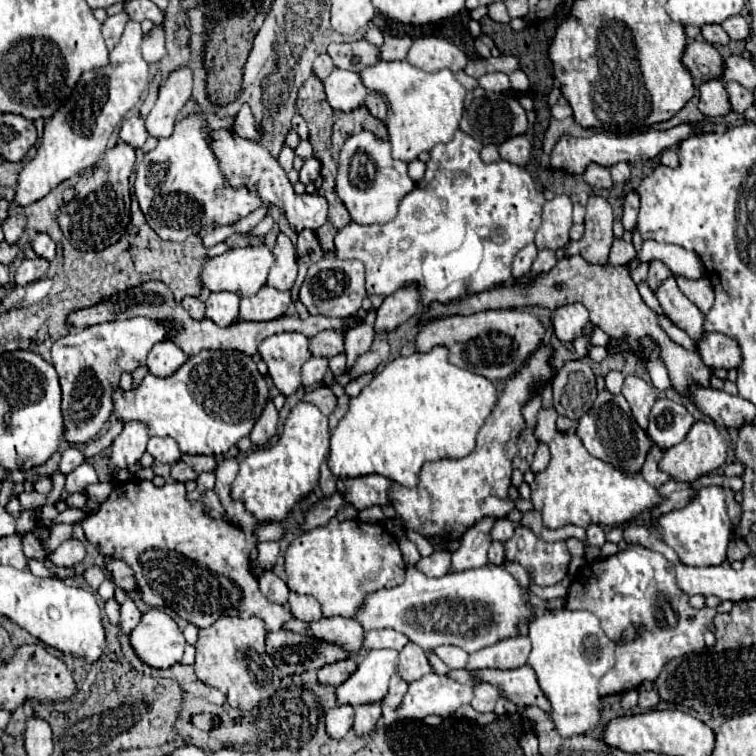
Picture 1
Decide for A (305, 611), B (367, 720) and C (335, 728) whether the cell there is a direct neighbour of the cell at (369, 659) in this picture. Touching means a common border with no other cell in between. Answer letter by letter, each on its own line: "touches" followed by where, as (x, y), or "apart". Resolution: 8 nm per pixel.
A: apart
B: touches (366, 704)
C: touches (346, 704)

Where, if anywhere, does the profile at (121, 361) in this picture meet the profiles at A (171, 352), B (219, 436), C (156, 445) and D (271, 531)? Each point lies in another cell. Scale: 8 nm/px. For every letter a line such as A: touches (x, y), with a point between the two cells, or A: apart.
A: touches (151, 349)
B: touches (112, 400)
C: apart
D: apart

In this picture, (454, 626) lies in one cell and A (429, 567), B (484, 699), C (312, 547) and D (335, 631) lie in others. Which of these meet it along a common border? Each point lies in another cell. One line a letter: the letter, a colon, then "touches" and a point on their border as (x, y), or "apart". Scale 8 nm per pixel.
A: touches (427, 575)
B: apart
C: touches (379, 589)
D: touches (360, 623)

